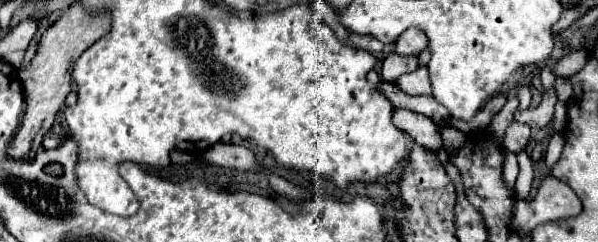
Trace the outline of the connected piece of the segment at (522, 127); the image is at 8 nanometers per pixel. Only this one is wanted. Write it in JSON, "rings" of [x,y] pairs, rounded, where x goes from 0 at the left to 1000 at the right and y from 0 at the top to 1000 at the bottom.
{"rings":[[[856,508],[849,533],[846,533],[846,574],[843,574],[843,607],[866,632],[870,616],[880,607],[883,591],[883,566],[886,566],[886,517],[883,508]]]}

